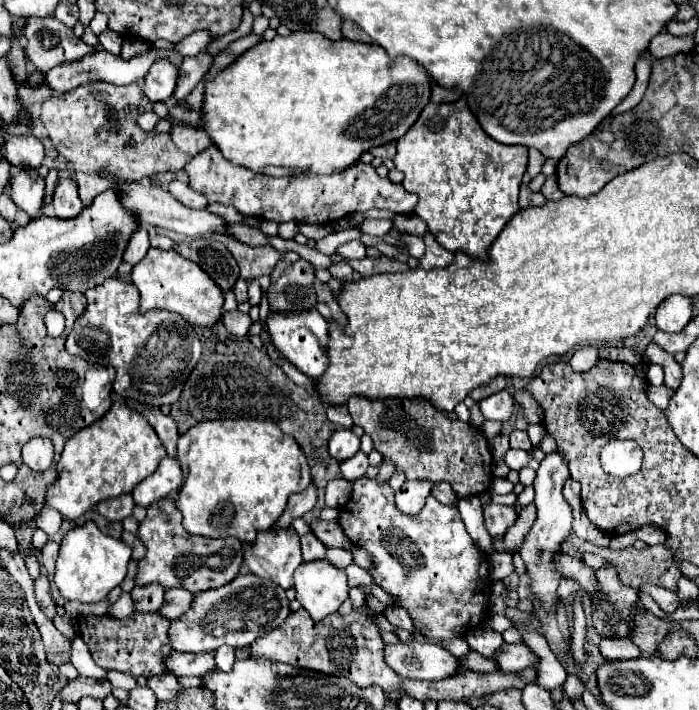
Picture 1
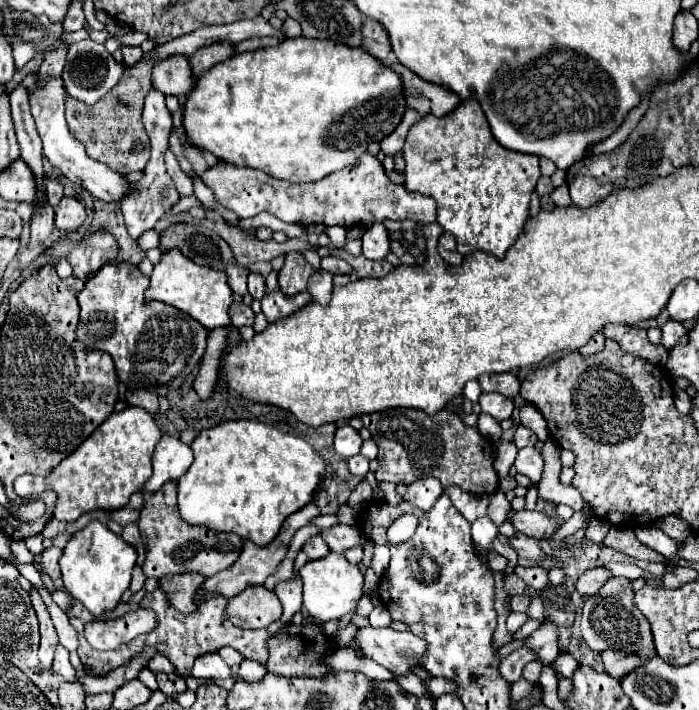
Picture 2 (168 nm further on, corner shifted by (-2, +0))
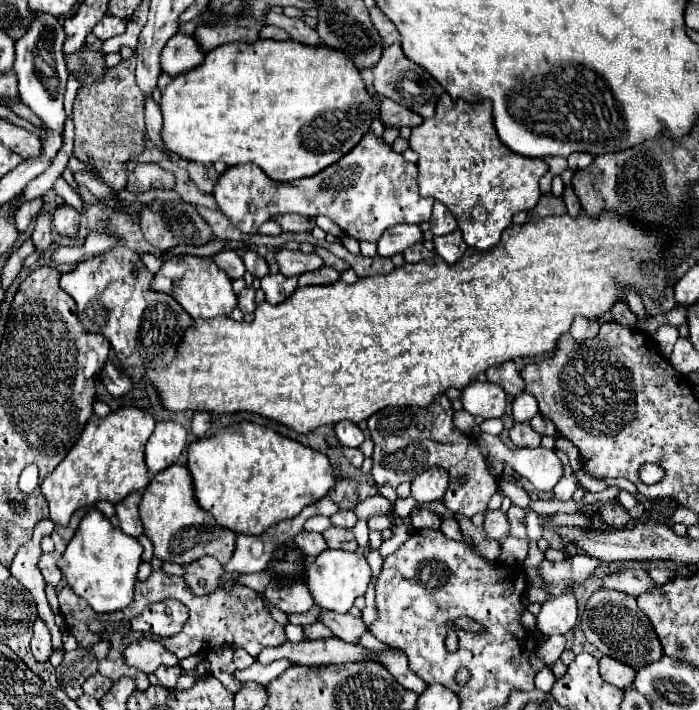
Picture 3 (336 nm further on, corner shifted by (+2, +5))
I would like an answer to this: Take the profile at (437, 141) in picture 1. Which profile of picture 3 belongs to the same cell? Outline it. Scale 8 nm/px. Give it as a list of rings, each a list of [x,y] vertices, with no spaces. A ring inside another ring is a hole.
[[[448,100],[448,116],[446,116],[446,114],[436,114],[434,118],[428,118],[428,120],[424,120],[420,126],[412,128],[412,134],[410,134],[410,138],[408,138],[408,144],[410,144],[410,148],[418,154],[418,188],[420,188],[420,196],[432,196],[432,198],[440,200],[440,202],[454,214],[454,218],[456,218],[456,222],[458,222],[458,228],[462,230],[464,242],[466,242],[468,246],[472,246],[472,248],[482,250],[482,252],[484,252],[484,250],[490,250],[492,246],[496,246],[496,244],[500,242],[500,234],[510,226],[514,214],[518,214],[518,212],[522,212],[522,210],[532,210],[532,208],[534,208],[534,204],[536,204],[538,198],[540,198],[538,180],[540,180],[542,174],[548,172],[548,164],[546,164],[544,160],[520,156],[520,154],[508,150],[508,148],[500,142],[500,138],[498,138],[498,134],[496,134],[496,130],[494,130],[494,122],[492,122],[490,100],[470,102],[470,104],[468,104],[468,102],[462,104],[462,102],[458,102],[458,100],[456,100],[456,102]]]

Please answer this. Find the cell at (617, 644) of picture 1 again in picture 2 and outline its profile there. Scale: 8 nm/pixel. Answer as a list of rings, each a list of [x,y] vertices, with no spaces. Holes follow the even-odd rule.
[[[602,651],[602,663],[604,663],[604,671],[622,681],[630,671],[634,671],[636,667],[642,665],[642,659],[634,657],[634,655],[628,655],[628,653],[622,653],[622,651]]]

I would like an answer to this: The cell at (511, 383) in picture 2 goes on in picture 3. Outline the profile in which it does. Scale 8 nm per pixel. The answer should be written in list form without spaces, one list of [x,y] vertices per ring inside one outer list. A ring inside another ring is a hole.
[[[504,362],[500,366],[488,368],[486,378],[494,384],[500,384],[504,388],[504,392],[510,394],[510,396],[518,396],[518,394],[524,392],[524,382],[522,382],[520,372],[514,366],[514,362]]]

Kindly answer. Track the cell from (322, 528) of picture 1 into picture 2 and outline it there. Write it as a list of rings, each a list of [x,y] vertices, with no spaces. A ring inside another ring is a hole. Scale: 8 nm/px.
[[[336,525],[336,527],[324,529],[322,539],[330,547],[330,551],[342,553],[344,549],[350,549],[362,543],[362,529],[358,525]]]

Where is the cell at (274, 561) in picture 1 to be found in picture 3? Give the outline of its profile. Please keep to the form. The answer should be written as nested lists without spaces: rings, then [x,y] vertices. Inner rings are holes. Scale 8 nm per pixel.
[[[314,516],[314,518],[306,520],[304,530],[318,530],[318,532],[324,532],[324,530],[330,528],[330,526],[332,526],[330,518],[326,518],[326,516]]]

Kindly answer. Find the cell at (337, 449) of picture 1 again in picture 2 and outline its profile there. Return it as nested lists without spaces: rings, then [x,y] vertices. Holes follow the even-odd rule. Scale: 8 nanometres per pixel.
[[[348,423],[340,425],[336,429],[336,437],[334,437],[334,451],[348,459],[352,455],[358,455],[360,453],[360,447],[362,447],[362,437],[356,429],[352,429]]]

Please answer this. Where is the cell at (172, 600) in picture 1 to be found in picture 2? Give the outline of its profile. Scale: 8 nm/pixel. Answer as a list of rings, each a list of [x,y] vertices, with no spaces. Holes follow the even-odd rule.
[[[310,503],[310,505],[302,507],[302,511],[296,511],[294,515],[290,515],[290,517],[284,521],[284,527],[280,529],[278,537],[276,537],[270,545],[258,547],[258,545],[246,541],[246,543],[244,543],[244,549],[242,549],[242,553],[240,553],[240,557],[238,557],[238,561],[236,561],[232,567],[228,567],[228,571],[220,571],[218,575],[212,575],[210,579],[206,579],[206,583],[204,583],[206,591],[208,591],[208,593],[214,591],[214,593],[220,593],[220,595],[226,595],[226,597],[234,597],[234,595],[242,593],[248,585],[264,585],[266,577],[270,577],[270,575],[278,569],[278,563],[284,559],[286,547],[290,547],[290,539],[292,539],[294,531],[298,531],[298,529],[304,527],[304,525],[308,525],[308,523],[310,523],[314,517],[318,517],[318,515],[320,515],[320,511],[318,511],[316,503]]]

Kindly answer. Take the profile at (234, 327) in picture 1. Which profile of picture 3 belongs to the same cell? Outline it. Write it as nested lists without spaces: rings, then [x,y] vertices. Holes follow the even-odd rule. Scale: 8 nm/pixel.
[[[244,288],[240,294],[238,294],[238,308],[244,312],[244,314],[252,314],[256,310],[256,304],[254,304],[254,288]]]

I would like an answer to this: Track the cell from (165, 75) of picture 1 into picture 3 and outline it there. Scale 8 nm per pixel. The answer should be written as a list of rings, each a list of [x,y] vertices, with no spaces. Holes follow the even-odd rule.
[[[174,34],[170,42],[164,46],[160,54],[160,66],[162,72],[170,74],[172,78],[200,66],[204,62],[202,50],[198,50],[198,44],[194,42],[194,36]]]

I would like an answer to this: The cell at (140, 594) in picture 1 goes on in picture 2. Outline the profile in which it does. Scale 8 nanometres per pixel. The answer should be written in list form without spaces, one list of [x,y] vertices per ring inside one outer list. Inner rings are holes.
[[[166,575],[160,579],[160,589],[168,593],[170,603],[184,615],[190,615],[198,609],[198,601],[194,595],[206,581],[204,575]]]

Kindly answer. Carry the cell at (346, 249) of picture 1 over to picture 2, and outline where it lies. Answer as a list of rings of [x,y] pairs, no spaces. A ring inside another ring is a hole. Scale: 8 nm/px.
[[[376,223],[368,231],[364,231],[362,241],[364,241],[362,243],[364,257],[368,257],[368,259],[382,261],[390,253],[390,235],[382,223]]]

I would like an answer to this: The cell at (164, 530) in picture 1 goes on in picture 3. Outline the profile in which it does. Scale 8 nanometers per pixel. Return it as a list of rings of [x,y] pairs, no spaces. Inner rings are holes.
[[[174,464],[150,480],[142,494],[140,520],[144,534],[154,544],[154,556],[162,562],[188,564],[204,556],[212,556],[220,564],[226,564],[232,558],[236,534],[218,526],[210,514],[198,510],[198,504],[194,504],[194,492],[190,490],[190,474],[186,474],[184,466]]]

